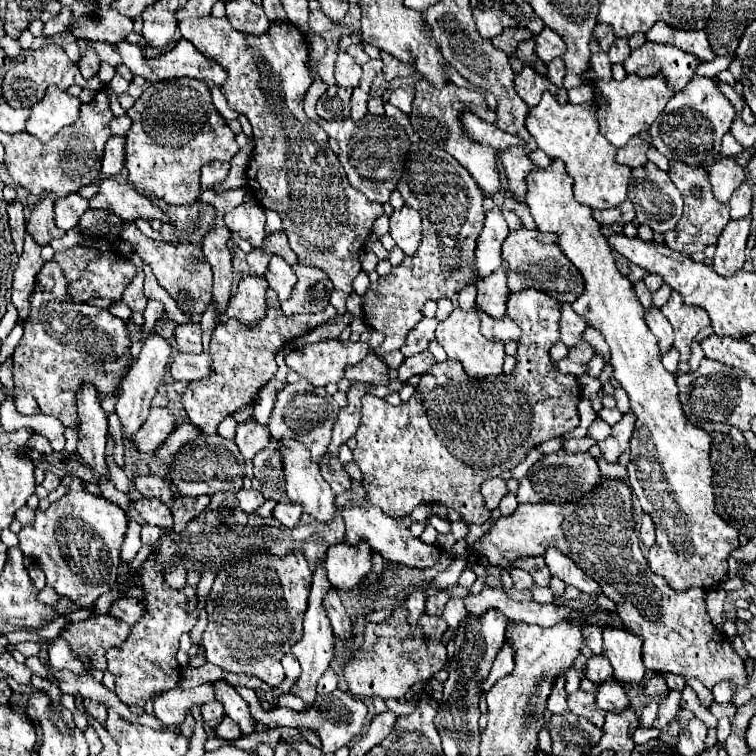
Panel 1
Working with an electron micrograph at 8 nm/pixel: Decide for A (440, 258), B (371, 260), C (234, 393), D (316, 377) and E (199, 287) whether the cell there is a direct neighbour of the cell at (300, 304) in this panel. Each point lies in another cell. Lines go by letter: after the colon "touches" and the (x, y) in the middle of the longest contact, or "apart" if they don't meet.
A: apart
B: apart
C: touches (302, 313)
D: apart
E: apart

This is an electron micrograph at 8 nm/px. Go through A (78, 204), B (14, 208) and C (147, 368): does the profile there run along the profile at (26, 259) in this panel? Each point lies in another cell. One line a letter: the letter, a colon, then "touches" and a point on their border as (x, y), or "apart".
A: apart
B: touches (23, 243)
C: apart

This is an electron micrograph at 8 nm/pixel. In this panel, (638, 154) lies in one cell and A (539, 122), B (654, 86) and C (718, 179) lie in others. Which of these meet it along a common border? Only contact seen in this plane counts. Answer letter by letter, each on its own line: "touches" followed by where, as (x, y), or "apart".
A: touches (619, 163)
B: touches (627, 141)
C: apart

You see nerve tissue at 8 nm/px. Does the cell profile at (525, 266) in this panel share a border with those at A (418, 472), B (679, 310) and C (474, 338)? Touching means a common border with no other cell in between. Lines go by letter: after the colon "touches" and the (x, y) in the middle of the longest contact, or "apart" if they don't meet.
A: touches (540, 291)
B: apart
C: apart

